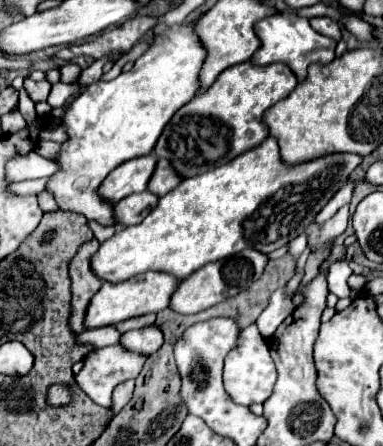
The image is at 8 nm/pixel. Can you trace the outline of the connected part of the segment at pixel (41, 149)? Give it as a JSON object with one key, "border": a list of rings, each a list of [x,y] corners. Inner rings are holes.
{"border":[[[40,140],[35,148],[35,151],[42,157],[55,160],[61,147],[59,143],[53,141]]]}

